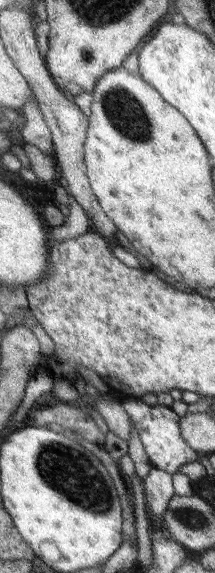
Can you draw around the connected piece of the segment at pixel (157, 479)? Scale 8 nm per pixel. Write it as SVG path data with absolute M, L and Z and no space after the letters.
M152 467L143 483L147 507L153 515L162 518L169 500L175 495L171 474Z

